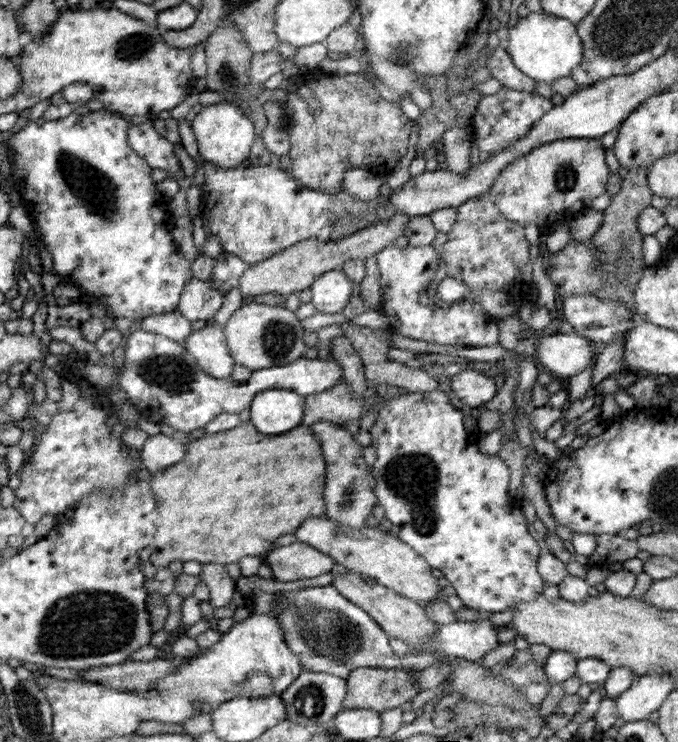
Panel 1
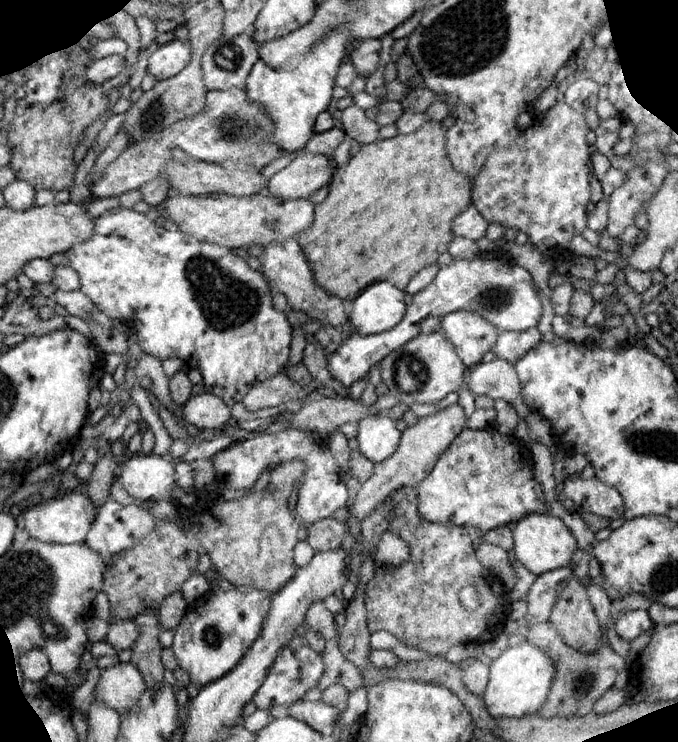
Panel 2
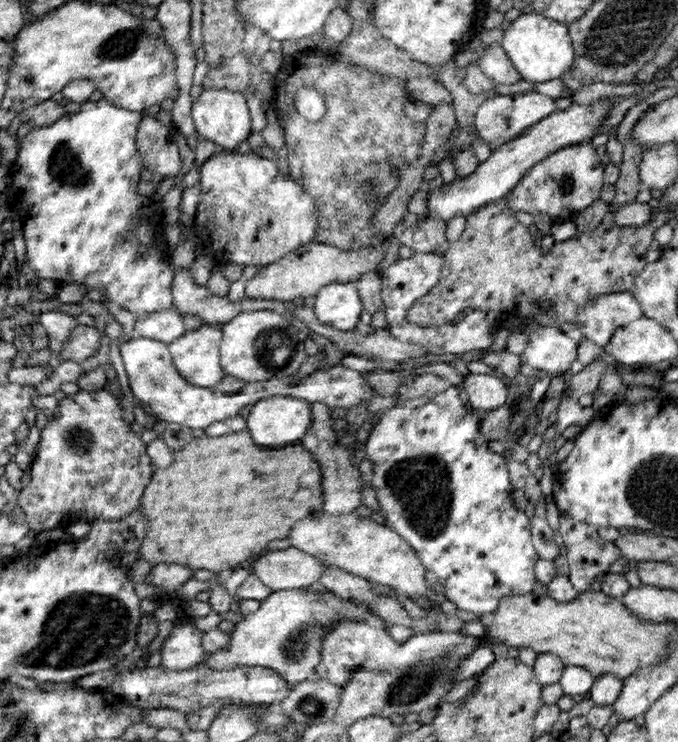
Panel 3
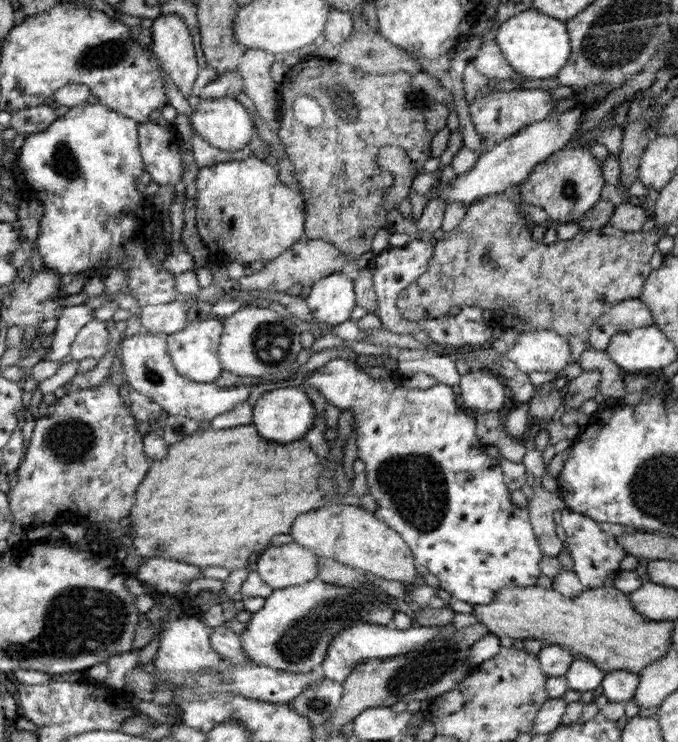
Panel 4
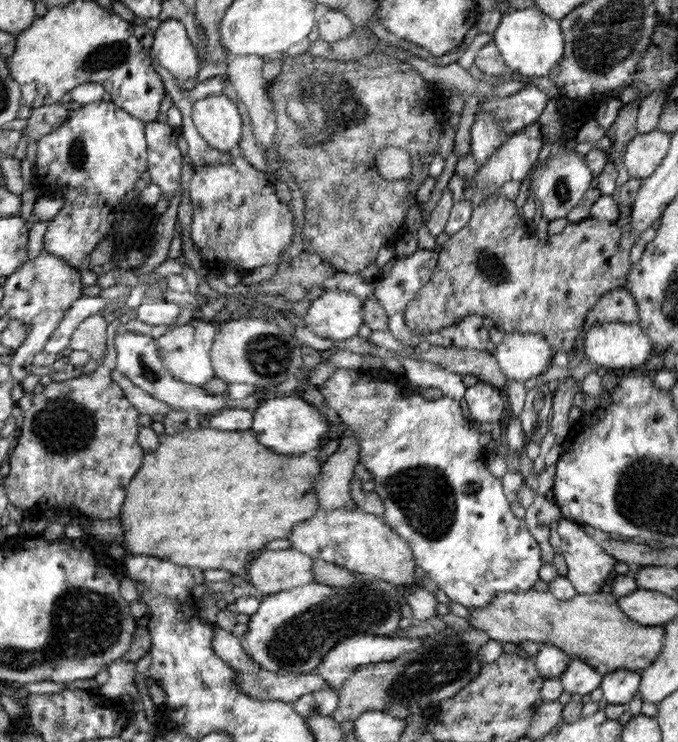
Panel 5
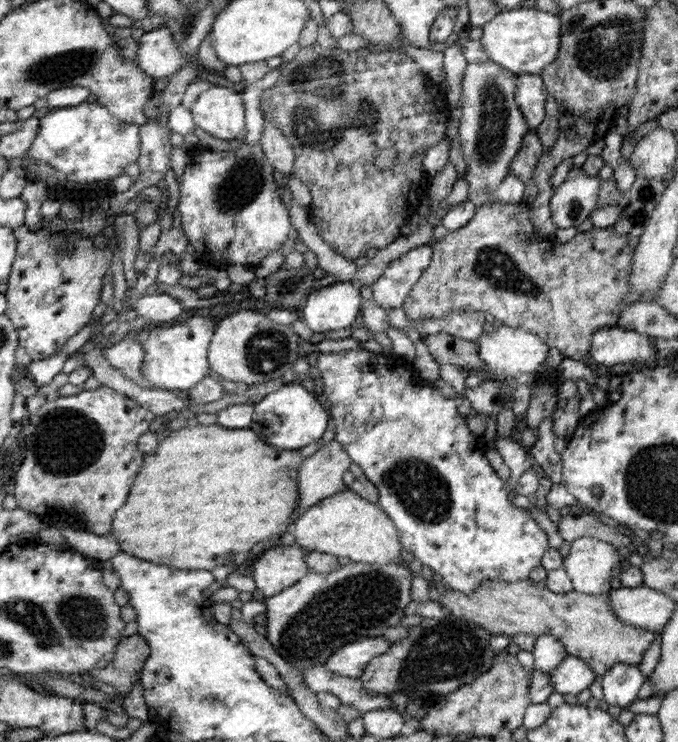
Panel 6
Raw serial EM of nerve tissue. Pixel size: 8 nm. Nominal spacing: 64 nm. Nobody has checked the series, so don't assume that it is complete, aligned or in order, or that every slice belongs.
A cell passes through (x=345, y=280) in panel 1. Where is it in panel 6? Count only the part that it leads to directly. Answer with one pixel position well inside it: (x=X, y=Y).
(x=333, y=308)

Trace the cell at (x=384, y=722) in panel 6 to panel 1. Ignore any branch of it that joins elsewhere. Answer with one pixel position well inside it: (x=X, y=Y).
(x=352, y=726)

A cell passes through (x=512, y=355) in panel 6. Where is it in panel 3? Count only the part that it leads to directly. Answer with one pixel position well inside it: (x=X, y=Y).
(x=549, y=349)

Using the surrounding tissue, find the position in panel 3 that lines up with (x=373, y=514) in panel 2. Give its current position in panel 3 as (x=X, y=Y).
(x=374, y=236)

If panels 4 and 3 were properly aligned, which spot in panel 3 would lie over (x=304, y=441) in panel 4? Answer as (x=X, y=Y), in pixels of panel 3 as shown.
(x=302, y=448)

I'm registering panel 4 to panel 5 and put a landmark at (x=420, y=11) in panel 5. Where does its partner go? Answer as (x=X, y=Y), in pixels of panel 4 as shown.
(x=415, y=12)

